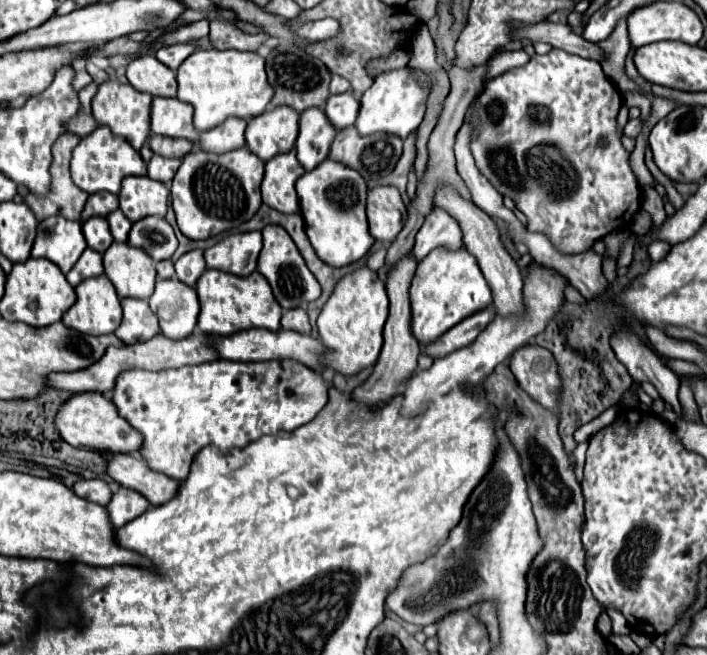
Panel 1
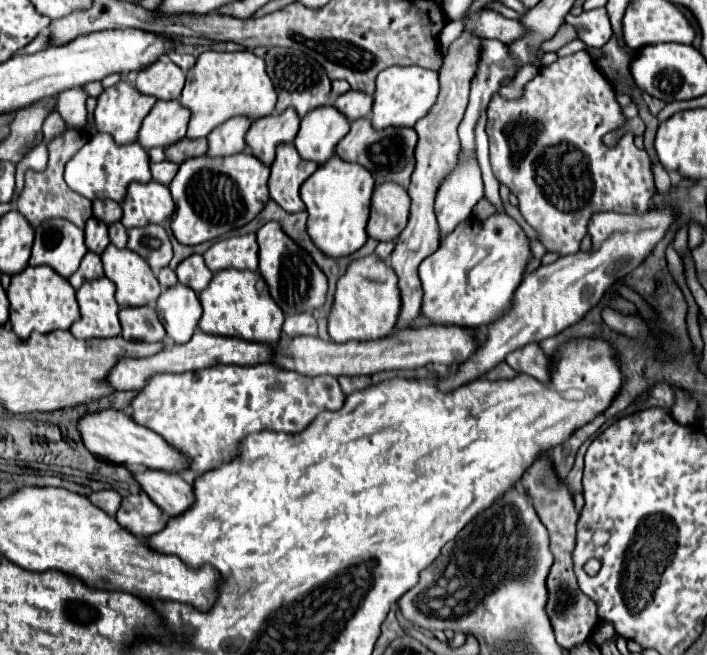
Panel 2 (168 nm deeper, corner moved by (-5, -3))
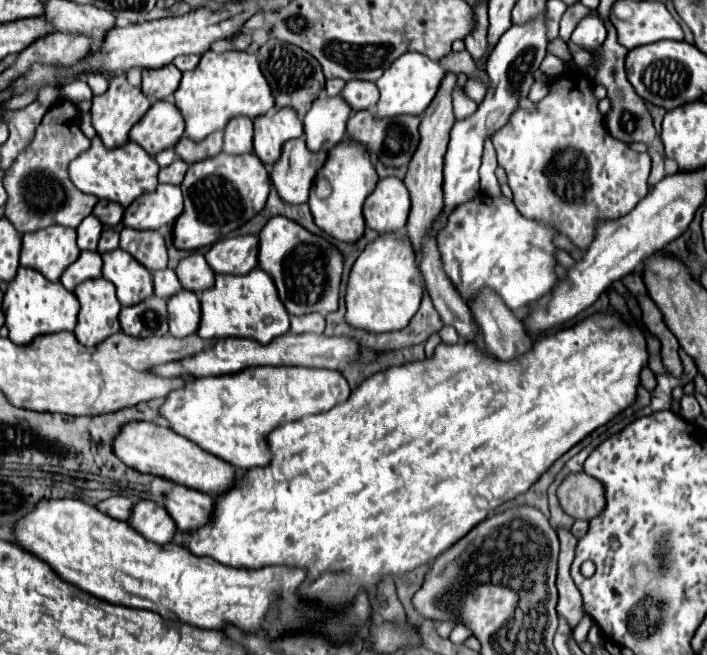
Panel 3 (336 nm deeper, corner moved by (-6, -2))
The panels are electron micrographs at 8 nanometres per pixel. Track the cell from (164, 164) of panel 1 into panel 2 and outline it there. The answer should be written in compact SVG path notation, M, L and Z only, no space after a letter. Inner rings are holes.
M163 160L159 164L151 164L151 174L153 174L153 180L155 182L161 182L161 184L171 184L171 180L175 178L179 170L179 164L175 162L169 162L169 160Z

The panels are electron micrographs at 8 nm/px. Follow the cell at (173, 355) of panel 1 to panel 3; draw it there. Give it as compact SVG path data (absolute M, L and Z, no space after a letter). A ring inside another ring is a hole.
M284 333L278 339L272 339L272 343L256 343L254 339L214 339L212 347L202 349L196 355L164 363L160 367L154 367L152 373L160 377L180 377L180 375L194 375L194 377L204 377L204 375L224 375L224 373L236 373L246 367L256 367L256 365L302 365L302 367L326 367L326 369L338 369L346 363L352 363L352 359L358 353L356 341L350 341L346 337L324 337L324 335L314 335L314 333L304 333L304 335L294 335L294 333Z

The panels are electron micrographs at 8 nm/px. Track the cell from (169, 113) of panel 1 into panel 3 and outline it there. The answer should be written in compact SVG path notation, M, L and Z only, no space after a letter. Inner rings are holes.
M156 101L150 107L150 111L132 127L130 141L138 143L144 151L148 151L154 157L156 153L160 153L164 149L172 149L178 143L178 139L182 137L182 133L184 133L184 117L180 115L180 109L170 101Z

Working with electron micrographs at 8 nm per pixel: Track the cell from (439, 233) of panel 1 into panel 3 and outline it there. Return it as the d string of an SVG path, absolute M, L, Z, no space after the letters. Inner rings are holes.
M546 9L524 25L512 25L492 49L492 55L486 61L486 71L490 75L490 89L486 99L478 105L478 111L462 121L456 121L450 131L450 143L444 157L444 215L450 215L460 203L468 203L480 193L478 169L482 163L482 145L484 139L498 131L512 111L518 107L518 99L526 97L530 85L534 83L532 73L540 67L546 55L548 35L546 35Z

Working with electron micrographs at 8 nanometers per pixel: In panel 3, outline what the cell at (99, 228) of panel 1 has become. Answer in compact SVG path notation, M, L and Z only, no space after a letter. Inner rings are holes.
M88 215L78 227L78 247L84 251L96 251L100 235L102 235L102 223L94 215Z

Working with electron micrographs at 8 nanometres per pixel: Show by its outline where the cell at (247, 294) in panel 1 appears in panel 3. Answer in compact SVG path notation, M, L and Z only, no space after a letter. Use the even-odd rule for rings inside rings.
M260 267L252 269L248 275L216 275L216 285L200 295L200 305L202 317L198 335L202 339L246 337L258 343L270 343L290 329L288 313L278 299L274 281Z

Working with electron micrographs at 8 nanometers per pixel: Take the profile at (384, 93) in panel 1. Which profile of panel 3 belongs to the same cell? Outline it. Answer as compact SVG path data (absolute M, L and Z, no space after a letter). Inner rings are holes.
M416 51L404 53L376 81L376 85L380 89L380 101L376 105L376 117L384 119L384 117L396 117L396 115L422 115L424 109L434 99L444 73L446 73L444 67L440 63L428 59L426 55L420 55Z

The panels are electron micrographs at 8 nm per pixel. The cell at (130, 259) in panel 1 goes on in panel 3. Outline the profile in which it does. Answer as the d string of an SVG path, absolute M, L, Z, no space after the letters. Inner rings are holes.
M108 251L102 255L102 261L102 275L116 285L116 295L122 305L136 305L154 295L152 273L126 251Z

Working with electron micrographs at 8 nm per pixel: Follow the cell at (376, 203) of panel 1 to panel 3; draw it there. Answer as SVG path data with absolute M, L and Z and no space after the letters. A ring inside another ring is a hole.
M380 179L364 203L364 219L376 233L398 233L410 211L410 195L402 179Z

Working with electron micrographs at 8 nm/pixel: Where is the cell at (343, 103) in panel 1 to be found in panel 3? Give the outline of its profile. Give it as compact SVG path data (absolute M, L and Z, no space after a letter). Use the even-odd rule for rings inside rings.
M348 81L340 97L352 107L352 111L374 109L378 103L378 87L370 81Z

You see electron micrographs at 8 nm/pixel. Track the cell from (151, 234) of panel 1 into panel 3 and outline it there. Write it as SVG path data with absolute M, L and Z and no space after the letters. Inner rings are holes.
M124 227L120 231L120 249L128 251L150 271L164 269L168 265L168 253L164 237L158 231L136 231Z

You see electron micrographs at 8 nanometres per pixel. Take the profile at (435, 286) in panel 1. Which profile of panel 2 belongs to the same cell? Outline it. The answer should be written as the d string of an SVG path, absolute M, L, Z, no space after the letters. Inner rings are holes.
M493 214L485 220L471 216L441 240L437 252L421 262L421 312L433 324L487 328L487 324L511 310L515 288L519 288L531 258L529 238L513 218L507 214Z

